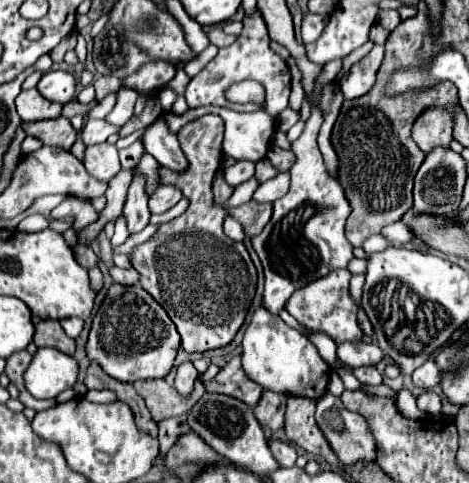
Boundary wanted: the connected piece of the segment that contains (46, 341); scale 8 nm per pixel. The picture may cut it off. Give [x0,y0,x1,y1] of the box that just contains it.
[34,320,76,356]

